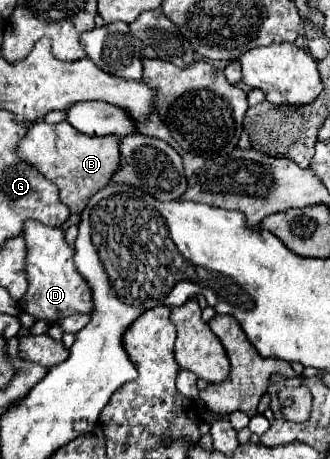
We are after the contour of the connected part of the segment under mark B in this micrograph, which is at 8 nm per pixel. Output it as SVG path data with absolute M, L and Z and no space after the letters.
M38 121L30 125L26 137L20 139L16 153L22 161L36 167L48 181L58 187L60 201L70 209L70 213L80 213L88 199L110 183L112 173L118 169L118 137L90 137L78 133L68 121L50 125L46 121Z

